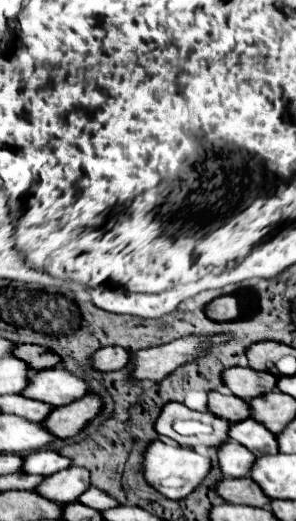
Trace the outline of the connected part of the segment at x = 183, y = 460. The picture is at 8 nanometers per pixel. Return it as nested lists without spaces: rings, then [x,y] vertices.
[[[152,441],[152,443],[148,443],[148,447],[144,451],[142,471],[144,471],[146,483],[150,487],[154,487],[158,493],[162,493],[168,499],[182,499],[188,493],[192,493],[196,489],[196,485],[206,477],[206,473],[210,471],[210,459],[194,453],[188,447],[172,447],[172,445],[160,443],[160,441]]]

